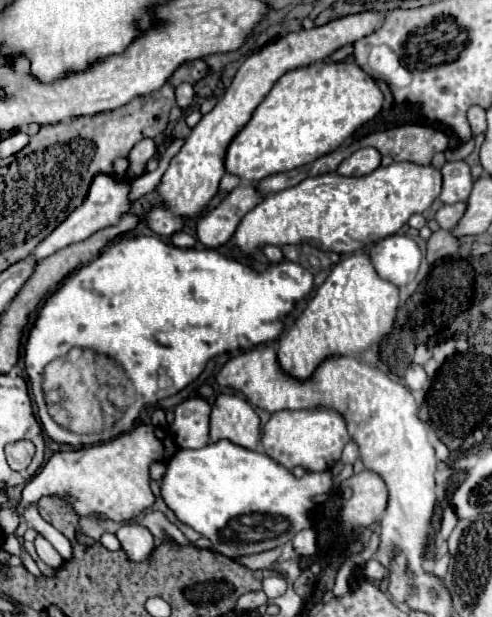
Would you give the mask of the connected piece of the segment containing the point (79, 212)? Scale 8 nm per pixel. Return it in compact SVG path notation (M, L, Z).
M97 175L91 183L91 189L89 189L89 195L85 199L85 203L81 207L77 207L49 237L45 237L31 253L31 259L33 261L41 261L49 255L53 255L55 251L71 245L71 243L81 243L85 241L89 235L93 235L95 231L99 229L105 229L105 227L111 227L115 225L121 215L125 215L129 211L129 201L127 201L127 193L129 193L129 181L125 179L109 179L109 175Z

